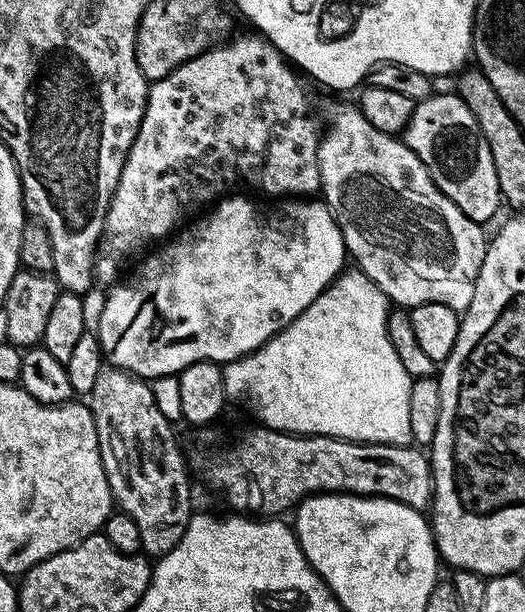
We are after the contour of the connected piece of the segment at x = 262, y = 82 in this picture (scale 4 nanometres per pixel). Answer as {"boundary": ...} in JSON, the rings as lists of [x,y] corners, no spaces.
{"boundary":[[[249,32],[231,37],[225,44],[219,44],[213,50],[205,50],[200,56],[188,60],[180,68],[176,68],[168,76],[149,83],[146,91],[146,107],[140,128],[136,132],[136,140],[132,140],[132,148],[126,153],[124,168],[120,172],[120,184],[116,184],[116,192],[110,201],[110,207],[106,213],[106,233],[101,242],[98,243],[98,252],[94,260],[94,277],[99,283],[110,284],[119,277],[118,265],[125,258],[133,256],[137,250],[145,251],[151,244],[161,243],[169,239],[187,221],[186,217],[193,212],[197,206],[213,204],[223,196],[229,195],[238,185],[243,182],[262,194],[271,194],[274,198],[285,199],[287,196],[314,196],[319,193],[322,181],[320,180],[320,168],[318,167],[318,140],[320,137],[320,126],[314,123],[310,115],[310,98],[302,87],[303,79],[296,73],[295,67],[287,59],[283,58],[272,43],[267,42],[261,34]]]}

